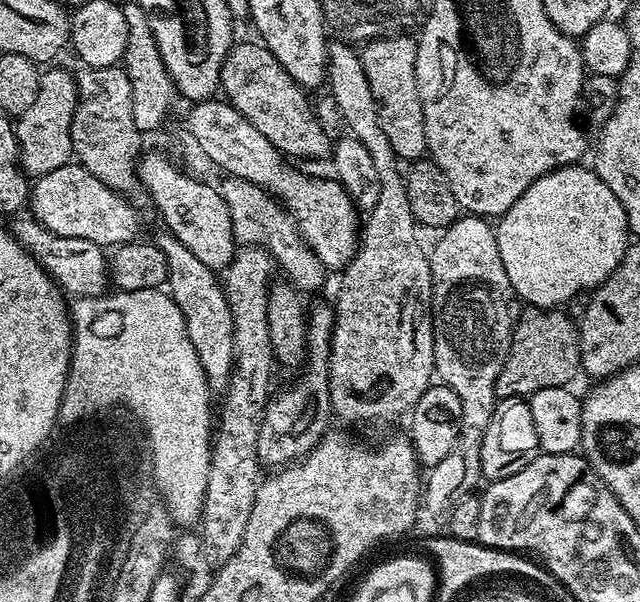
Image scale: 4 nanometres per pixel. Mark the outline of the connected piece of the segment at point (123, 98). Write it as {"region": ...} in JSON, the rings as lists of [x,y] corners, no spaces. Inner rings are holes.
{"region":[[[122,66],[113,68],[89,68],[84,67],[83,73],[78,73],[79,105],[75,107],[73,114],[73,126],[71,127],[71,150],[74,159],[83,165],[89,174],[95,178],[101,178],[109,190],[120,192],[128,200],[138,201],[138,196],[144,195],[143,183],[139,181],[139,158],[144,151],[144,133],[137,130],[133,122],[133,90],[129,86],[129,78]]]}

